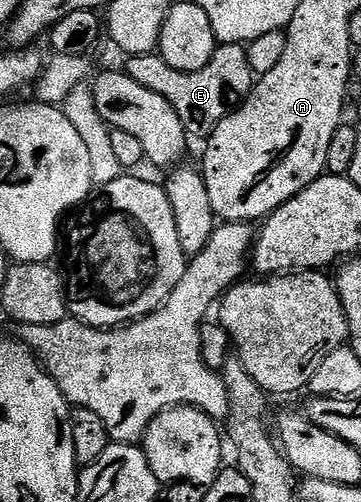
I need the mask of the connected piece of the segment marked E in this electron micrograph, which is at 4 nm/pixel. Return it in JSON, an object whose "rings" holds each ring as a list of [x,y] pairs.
{"rings":[[[218,45],[216,52],[199,68],[199,72],[179,72],[163,60],[160,53],[134,54],[123,66],[124,73],[131,76],[143,88],[151,88],[151,92],[159,92],[175,113],[179,120],[183,120],[186,135],[194,139],[208,139],[221,121],[233,113],[245,98],[252,92],[255,85],[255,75],[249,67],[249,51],[244,45],[226,46]]]}

